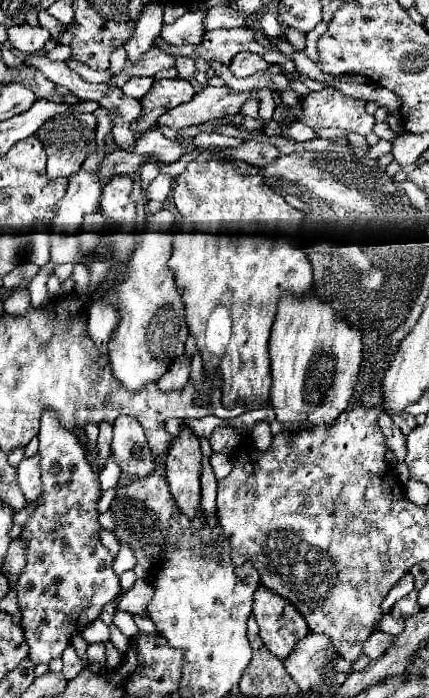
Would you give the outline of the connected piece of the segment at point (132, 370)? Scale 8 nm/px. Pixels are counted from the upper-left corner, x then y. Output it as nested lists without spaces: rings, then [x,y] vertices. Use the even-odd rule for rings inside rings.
[[[168,210],[150,214],[146,226],[151,232],[142,234],[142,240],[132,254],[128,278],[122,284],[108,284],[102,294],[104,300],[120,306],[122,320],[110,342],[110,364],[116,378],[128,390],[140,390],[146,384],[154,384],[168,370],[168,366],[184,354],[188,326],[184,322],[180,294],[172,282],[172,270],[168,268],[174,238],[174,234],[168,232],[174,230],[174,224],[176,216]]]

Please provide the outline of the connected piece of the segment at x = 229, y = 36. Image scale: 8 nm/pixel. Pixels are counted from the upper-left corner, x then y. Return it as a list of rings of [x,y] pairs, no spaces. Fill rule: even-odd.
[[[230,28],[230,30],[212,30],[204,34],[202,44],[196,48],[196,54],[204,60],[218,60],[230,64],[240,52],[258,52],[264,54],[266,48],[254,40],[252,28]]]

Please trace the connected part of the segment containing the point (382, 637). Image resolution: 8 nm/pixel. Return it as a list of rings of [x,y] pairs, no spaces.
[[[376,630],[376,632],[372,632],[372,634],[368,636],[366,644],[362,646],[362,652],[366,652],[366,656],[368,656],[370,660],[376,660],[376,658],[380,658],[380,656],[392,646],[392,640],[394,640],[394,636]]]

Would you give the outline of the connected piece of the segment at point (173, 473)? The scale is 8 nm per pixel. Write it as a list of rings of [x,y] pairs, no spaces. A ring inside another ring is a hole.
[[[182,428],[166,456],[166,480],[182,514],[192,518],[200,506],[200,442],[190,428]]]

